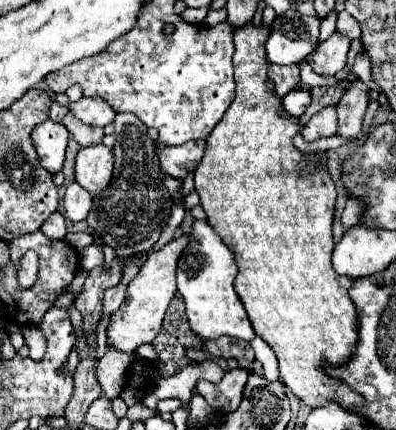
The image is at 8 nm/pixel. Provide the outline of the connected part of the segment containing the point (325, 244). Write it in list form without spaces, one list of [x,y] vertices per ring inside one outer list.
[[[247,24],[243,28],[235,28],[233,30],[233,38],[235,38],[235,54],[233,54],[233,66],[235,66],[235,98],[229,106],[229,110],[225,112],[225,116],[221,118],[221,122],[213,128],[213,132],[207,138],[207,150],[203,160],[199,162],[197,170],[195,170],[195,190],[199,192],[201,198],[201,206],[203,210],[207,210],[207,222],[211,224],[211,228],[221,236],[221,240],[225,242],[225,246],[231,248],[231,252],[235,254],[235,262],[239,268],[239,274],[235,278],[235,290],[249,314],[249,320],[253,324],[253,330],[257,336],[261,336],[275,352],[277,360],[279,360],[279,370],[281,370],[281,382],[299,398],[303,400],[307,406],[311,408],[321,408],[329,402],[337,402],[345,412],[353,414],[355,408],[361,408],[365,404],[365,400],[361,398],[361,394],[355,394],[355,390],[351,386],[345,386],[345,382],[337,382],[337,378],[329,376],[325,372],[325,366],[337,368],[343,366],[345,362],[349,362],[355,346],[357,346],[357,308],[353,306],[353,300],[349,298],[349,288],[353,286],[353,278],[349,276],[341,276],[333,270],[331,266],[331,252],[333,252],[333,212],[335,212],[335,200],[337,200],[337,190],[335,184],[331,180],[331,176],[327,174],[325,166],[309,166],[305,164],[305,160],[301,158],[301,154],[291,146],[291,136],[295,136],[301,126],[297,124],[297,118],[291,118],[283,112],[281,106],[281,98],[277,98],[267,86],[267,58],[265,58],[265,40],[269,36],[269,28],[267,26],[253,26]]]

